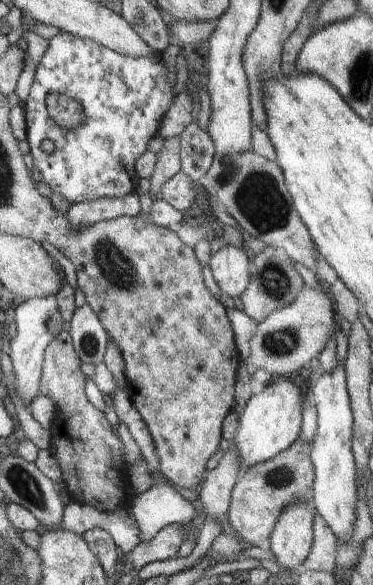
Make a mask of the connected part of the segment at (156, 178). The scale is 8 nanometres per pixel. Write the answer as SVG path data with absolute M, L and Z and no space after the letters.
M175 136L165 139L165 146L160 153L156 154L157 162L150 178L151 200L161 200L161 187L182 170L180 161L180 137Z

